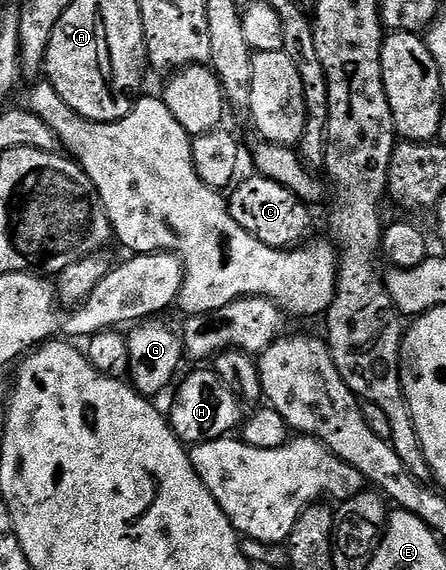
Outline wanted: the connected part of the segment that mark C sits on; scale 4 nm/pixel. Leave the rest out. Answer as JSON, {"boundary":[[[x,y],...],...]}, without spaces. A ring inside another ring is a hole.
{"boundary":[[[251,176],[245,181],[237,180],[227,194],[228,211],[234,223],[238,223],[242,231],[254,235],[254,239],[266,243],[266,247],[291,249],[299,246],[312,229],[312,213],[308,210],[311,208],[298,195],[282,187],[282,183],[274,183],[269,177]]]}

